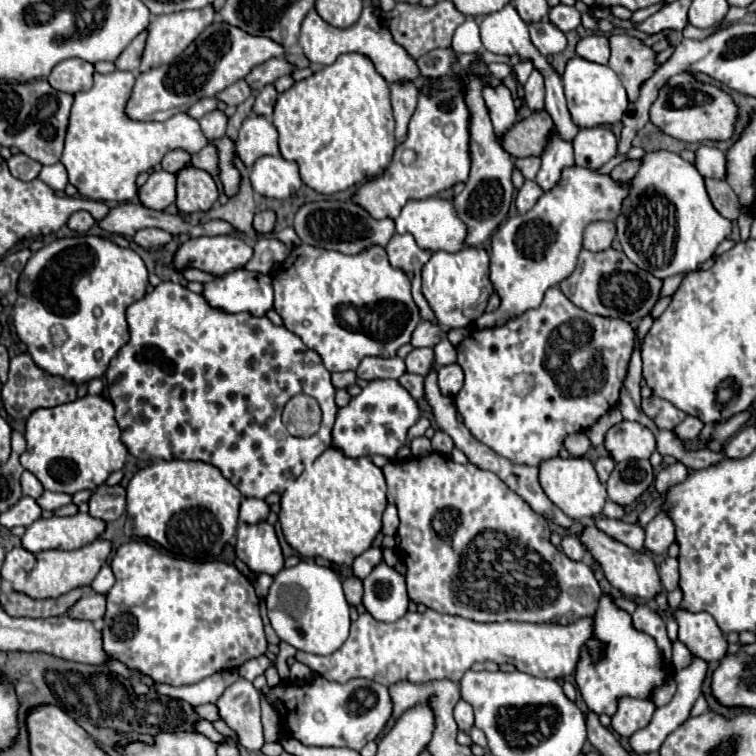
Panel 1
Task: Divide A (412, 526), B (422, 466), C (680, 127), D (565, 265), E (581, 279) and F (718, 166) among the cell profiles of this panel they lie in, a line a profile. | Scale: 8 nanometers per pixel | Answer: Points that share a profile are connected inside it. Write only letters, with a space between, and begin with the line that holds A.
A B
C
D
E
F

